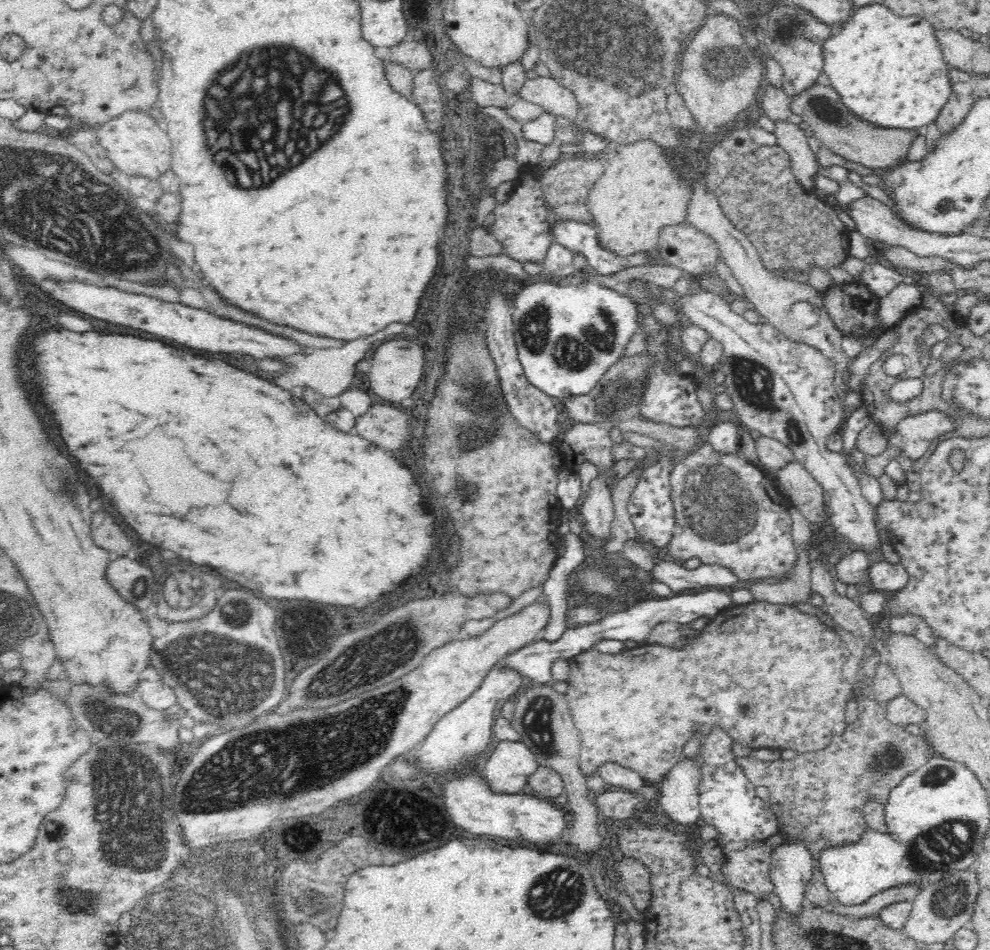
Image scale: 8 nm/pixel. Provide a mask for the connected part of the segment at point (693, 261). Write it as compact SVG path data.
M688 222L666 225L657 232L655 259L674 265L689 276L714 273L719 252L713 240Z

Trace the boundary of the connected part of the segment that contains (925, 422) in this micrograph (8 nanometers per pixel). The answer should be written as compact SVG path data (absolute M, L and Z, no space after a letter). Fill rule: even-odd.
M934 409L916 416L908 416L896 426L895 432L887 435L887 444L896 445L903 456L913 460L922 458L932 450L932 442L942 434L956 430L958 420L948 411Z

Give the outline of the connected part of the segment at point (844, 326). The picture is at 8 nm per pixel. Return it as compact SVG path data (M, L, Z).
M850 280L849 284L830 286L822 293L821 299L836 329L850 338L870 338L876 334L882 335L886 331L884 320L880 315L880 298L870 291L862 280L855 282Z

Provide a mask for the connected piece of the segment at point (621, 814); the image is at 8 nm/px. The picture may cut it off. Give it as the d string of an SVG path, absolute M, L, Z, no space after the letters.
M645 783L639 792L628 792L621 789L605 789L598 793L596 807L612 820L627 821L633 818L635 806L640 801L652 799L656 796L658 787Z

